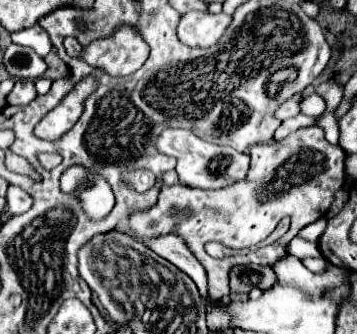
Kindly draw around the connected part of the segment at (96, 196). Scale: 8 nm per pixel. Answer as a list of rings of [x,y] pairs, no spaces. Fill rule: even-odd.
[[[82,167],[66,169],[60,179],[60,189],[64,193],[76,193],[84,201],[90,219],[102,219],[114,207],[114,195],[108,183],[98,173],[90,173]]]

